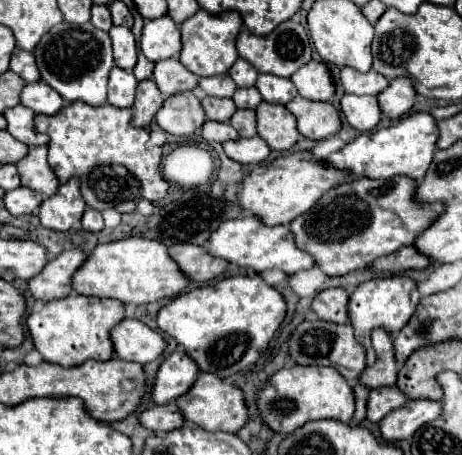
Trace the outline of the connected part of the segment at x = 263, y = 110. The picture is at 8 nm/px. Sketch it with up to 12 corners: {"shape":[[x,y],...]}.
{"shape":[[262,101],[258,135],[274,151],[288,151],[300,133],[296,117]]}

